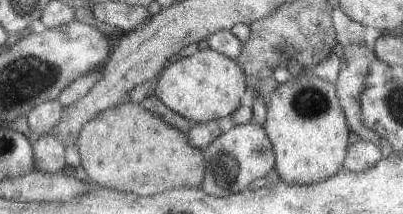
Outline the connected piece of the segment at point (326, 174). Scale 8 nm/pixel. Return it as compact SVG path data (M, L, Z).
M307 72L279 84L270 95L262 125L275 154L275 168L285 183L319 183L334 176L343 166L350 130L334 83Z

